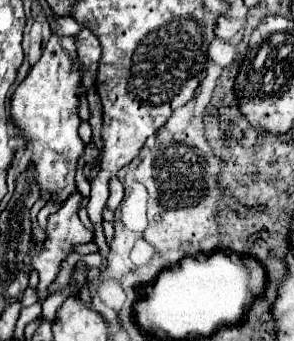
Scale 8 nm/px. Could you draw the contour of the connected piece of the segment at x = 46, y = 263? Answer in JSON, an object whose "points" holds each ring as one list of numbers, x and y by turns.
{"points":[[76,192,70,196,70,200,58,210,54,212,50,218,48,218,48,226,46,226,46,246,40,254,36,254,32,258,32,268,38,272,38,284,36,284,36,294,38,294,38,302,44,302,48,298,48,288,50,284,56,280,60,268,62,268,62,262,74,252,74,246,78,244,88,244,94,240,94,234,92,230,88,230,80,218,78,218,78,206,82,202,82,196]]}

